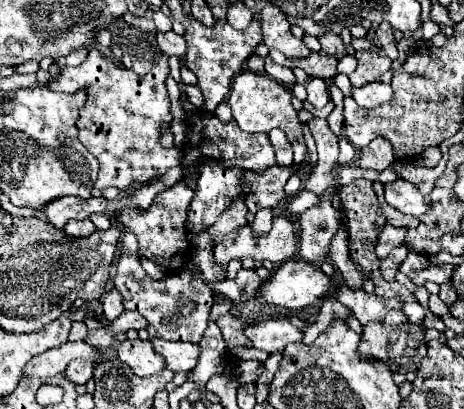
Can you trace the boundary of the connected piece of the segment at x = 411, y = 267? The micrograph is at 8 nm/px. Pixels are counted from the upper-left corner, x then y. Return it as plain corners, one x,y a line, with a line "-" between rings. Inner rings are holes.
408,251
406,259
400,263
400,271
402,273
410,273
410,271
420,271
420,269
426,269
430,263
428,263
428,257
420,255
420,253
414,253
414,251

